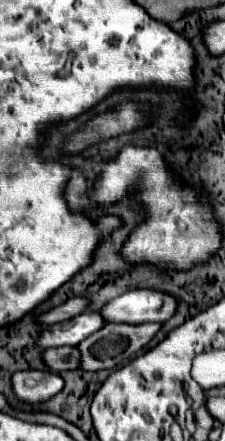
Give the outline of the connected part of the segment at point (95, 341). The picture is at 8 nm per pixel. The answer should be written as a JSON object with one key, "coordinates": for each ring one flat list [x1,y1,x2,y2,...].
{"coordinates":[[145,322,145,324,107,324,99,334,93,334,91,338,83,340,79,344,79,350,83,354,83,370,111,370,117,366,127,364,127,358,133,358,157,332,161,330,161,324,157,322]]}

